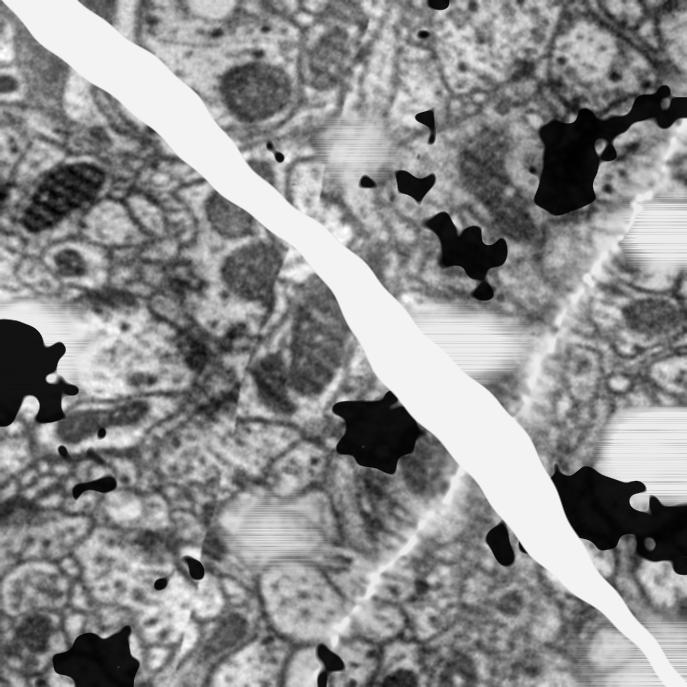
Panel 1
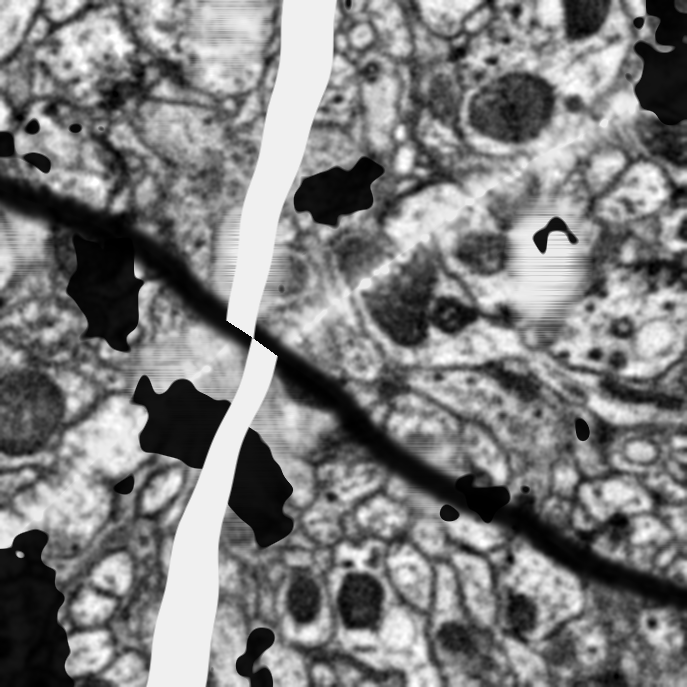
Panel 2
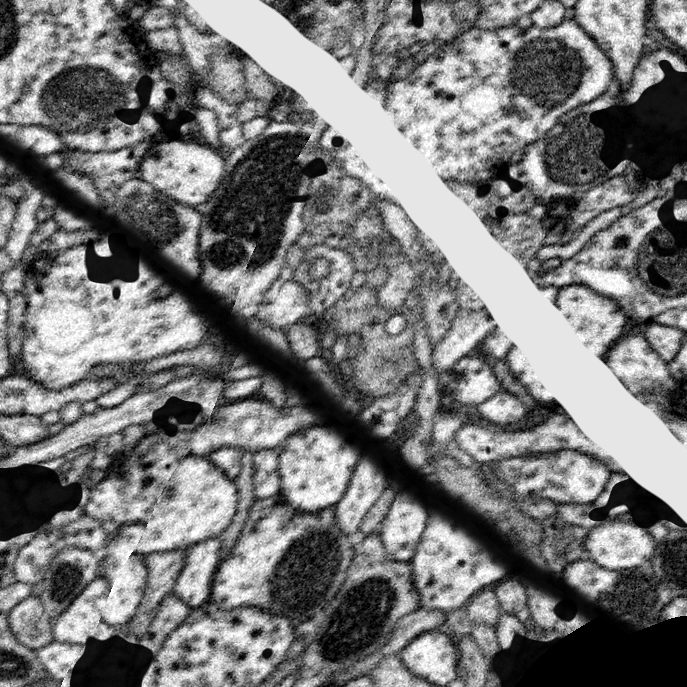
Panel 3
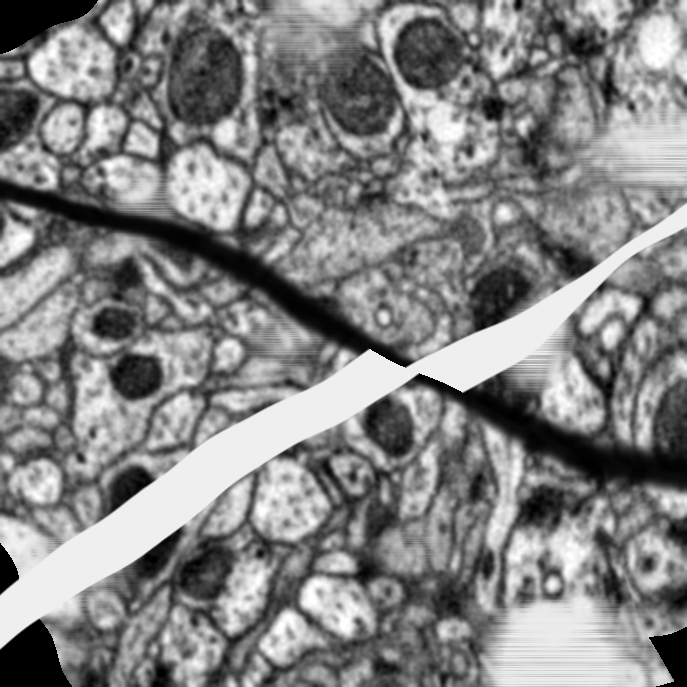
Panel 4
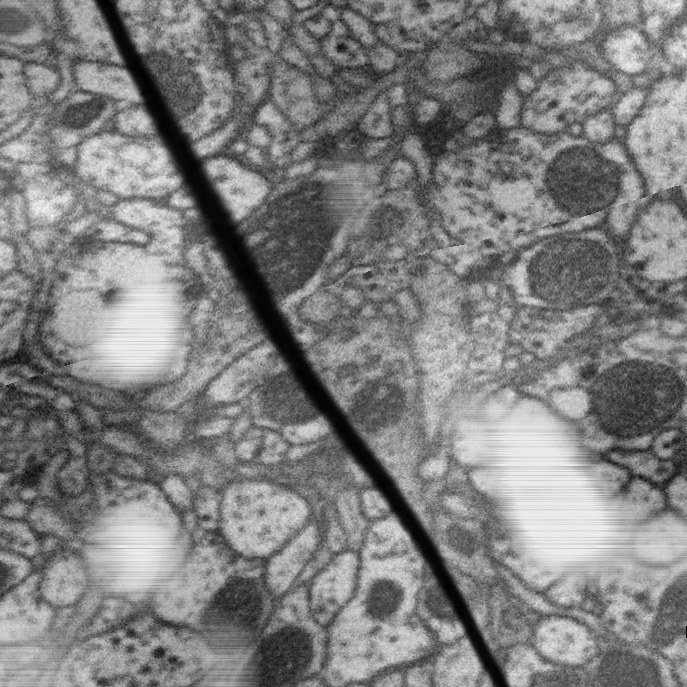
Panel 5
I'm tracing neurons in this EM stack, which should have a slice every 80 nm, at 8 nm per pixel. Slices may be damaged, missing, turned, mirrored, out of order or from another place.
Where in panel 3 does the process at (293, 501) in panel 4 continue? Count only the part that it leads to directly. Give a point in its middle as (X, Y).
(316, 467)

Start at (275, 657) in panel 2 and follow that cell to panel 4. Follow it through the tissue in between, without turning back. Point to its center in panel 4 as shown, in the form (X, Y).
(38, 335)

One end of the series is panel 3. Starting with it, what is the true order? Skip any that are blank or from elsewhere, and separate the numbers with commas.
3, 5, 4, 2, 1

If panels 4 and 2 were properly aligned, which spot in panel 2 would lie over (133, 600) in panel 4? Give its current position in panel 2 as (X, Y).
(504, 686)

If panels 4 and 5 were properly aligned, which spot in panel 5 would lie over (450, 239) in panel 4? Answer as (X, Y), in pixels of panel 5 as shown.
(431, 233)

